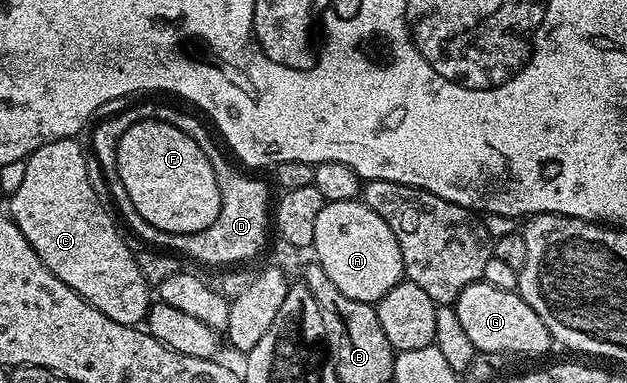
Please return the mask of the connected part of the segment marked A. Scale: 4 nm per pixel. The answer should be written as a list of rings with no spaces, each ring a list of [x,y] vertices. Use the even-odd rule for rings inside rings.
[[[363,201],[325,202],[314,224],[312,246],[322,272],[326,272],[338,292],[350,296],[350,300],[378,303],[404,278],[402,248],[394,232],[390,232],[390,224]]]

